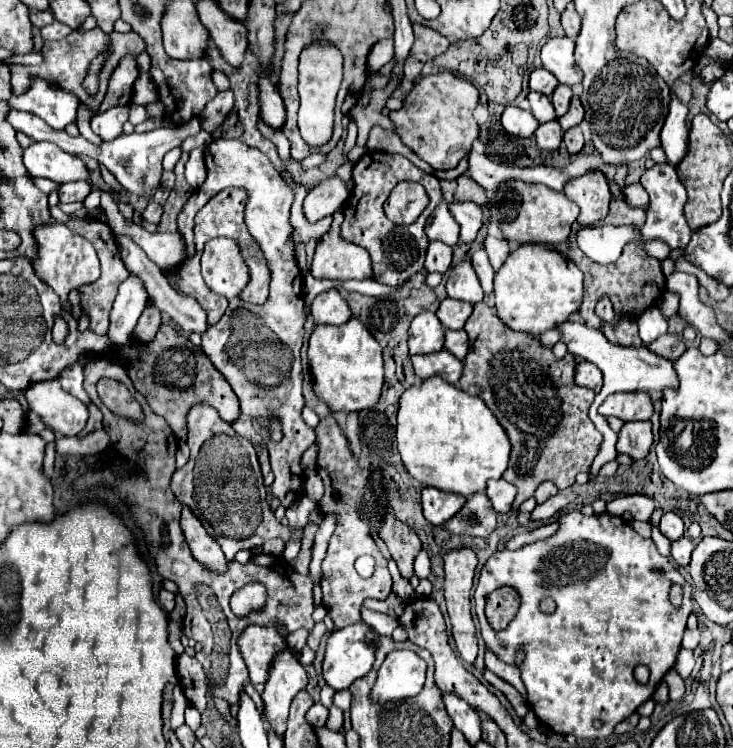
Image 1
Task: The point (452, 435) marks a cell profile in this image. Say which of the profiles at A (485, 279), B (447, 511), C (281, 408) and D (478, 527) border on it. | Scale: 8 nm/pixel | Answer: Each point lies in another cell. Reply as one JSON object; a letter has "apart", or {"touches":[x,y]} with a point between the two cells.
{"A":"apart","B":{"touches":[446,491]},"C":"apart","D":{"touches":[475,493]}}

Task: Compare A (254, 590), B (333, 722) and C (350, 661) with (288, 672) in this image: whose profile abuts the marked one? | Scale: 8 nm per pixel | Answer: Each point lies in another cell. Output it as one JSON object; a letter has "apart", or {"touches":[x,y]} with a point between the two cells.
{"A":"apart","B":"apart","C":"apart"}

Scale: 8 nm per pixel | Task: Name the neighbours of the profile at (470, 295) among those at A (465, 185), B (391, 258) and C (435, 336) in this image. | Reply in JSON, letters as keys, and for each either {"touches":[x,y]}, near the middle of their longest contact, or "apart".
{"A":"apart","B":"apart","C":"apart"}

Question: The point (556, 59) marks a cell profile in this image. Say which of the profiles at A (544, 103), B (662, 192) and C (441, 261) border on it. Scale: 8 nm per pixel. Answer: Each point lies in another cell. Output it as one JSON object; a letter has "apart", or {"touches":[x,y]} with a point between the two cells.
{"A":"apart","B":"apart","C":"apart"}

